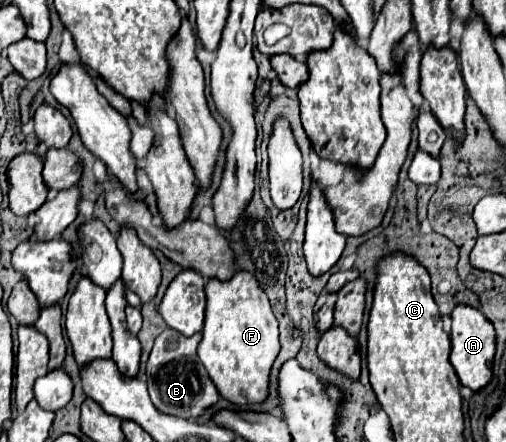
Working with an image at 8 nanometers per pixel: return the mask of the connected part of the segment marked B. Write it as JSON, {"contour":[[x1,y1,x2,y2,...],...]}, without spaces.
{"contour":[[165,329,153,345,153,351,147,361,147,387,153,405,175,417,183,419,195,419,201,415,201,411,219,399,219,391,215,389,211,377,203,369,199,357,197,357,197,343,201,341,201,333,195,333,191,337,183,337,179,331]]}

